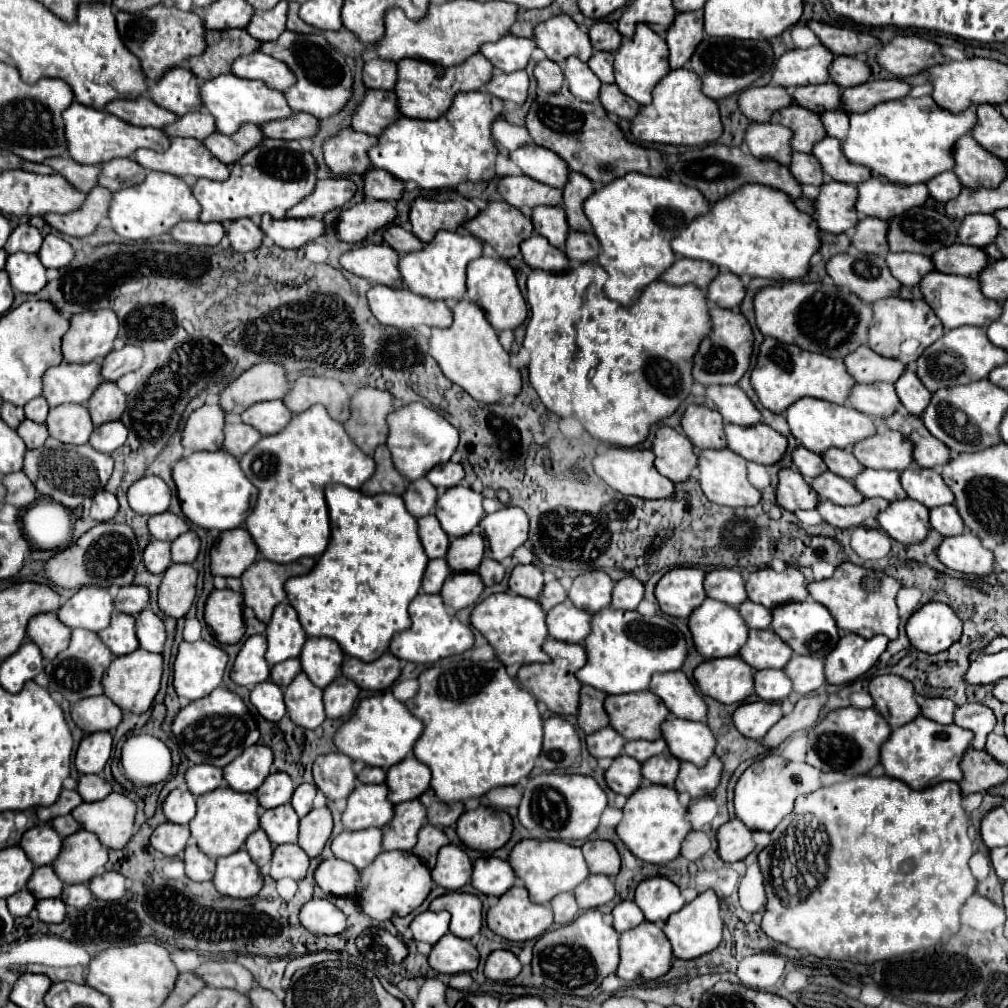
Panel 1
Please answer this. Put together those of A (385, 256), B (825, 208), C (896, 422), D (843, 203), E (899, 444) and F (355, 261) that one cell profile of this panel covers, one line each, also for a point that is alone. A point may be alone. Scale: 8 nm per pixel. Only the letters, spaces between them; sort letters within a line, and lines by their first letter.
A F
B D
C
E

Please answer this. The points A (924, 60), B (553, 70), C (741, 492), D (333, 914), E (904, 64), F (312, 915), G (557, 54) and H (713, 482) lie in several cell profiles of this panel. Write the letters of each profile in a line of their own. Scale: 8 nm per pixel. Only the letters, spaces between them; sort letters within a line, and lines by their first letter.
A E
B
C H
D F
G

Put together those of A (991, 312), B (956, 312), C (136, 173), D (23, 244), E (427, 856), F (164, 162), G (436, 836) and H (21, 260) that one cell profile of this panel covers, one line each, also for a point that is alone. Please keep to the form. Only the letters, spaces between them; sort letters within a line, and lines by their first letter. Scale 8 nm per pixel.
A B
C
D
E G
F
H

